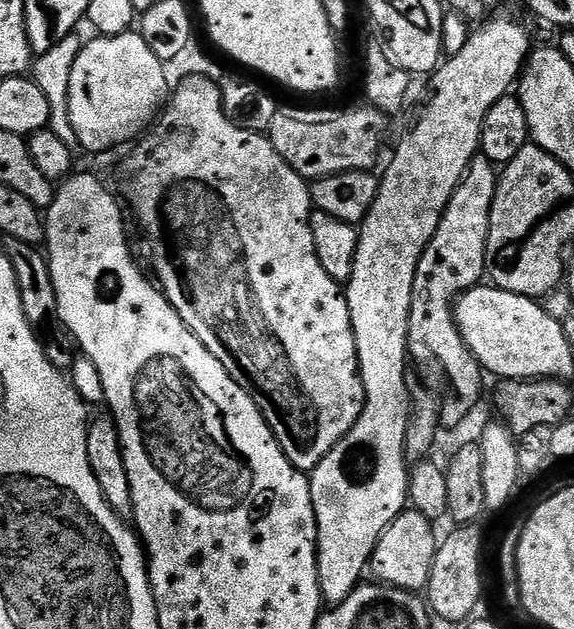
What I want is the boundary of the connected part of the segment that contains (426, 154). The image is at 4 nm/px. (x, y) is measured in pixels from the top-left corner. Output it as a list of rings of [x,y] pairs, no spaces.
[[[496,16],[493,20],[487,20],[485,19],[479,25],[481,28],[477,32],[475,29],[469,35],[466,46],[462,46],[459,54],[447,57],[441,63],[440,67],[431,73],[432,97],[429,98],[428,105],[421,110],[420,117],[416,120],[416,125],[408,132],[408,137],[397,146],[396,153],[393,154],[392,161],[389,162],[384,176],[381,175],[379,177],[380,189],[374,198],[374,206],[370,206],[366,218],[358,226],[358,246],[354,254],[354,270],[352,271],[352,277],[346,285],[346,295],[348,297],[350,318],[352,319],[352,329],[354,330],[354,342],[358,350],[360,377],[362,378],[362,386],[364,387],[364,405],[362,406],[362,414],[358,414],[358,422],[354,422],[352,429],[333,446],[330,454],[326,454],[326,458],[322,458],[320,465],[312,469],[310,473],[312,501],[314,502],[314,514],[316,515],[316,569],[318,570],[318,586],[320,587],[321,601],[328,606],[341,604],[342,602],[346,602],[346,598],[350,598],[350,594],[365,579],[366,573],[369,571],[372,563],[372,555],[382,538],[382,534],[400,517],[401,512],[405,511],[410,504],[408,499],[410,461],[404,455],[404,447],[406,446],[406,426],[410,422],[410,414],[412,413],[412,394],[410,391],[410,379],[408,380],[408,372],[410,376],[408,327],[410,326],[410,306],[412,305],[412,295],[414,294],[414,274],[418,270],[418,262],[422,258],[422,254],[426,250],[430,238],[434,238],[434,234],[438,230],[438,222],[442,218],[442,214],[446,210],[446,206],[450,202],[454,190],[460,185],[461,178],[468,173],[468,168],[481,151],[486,114],[492,109],[494,102],[498,102],[503,96],[509,95],[513,91],[514,85],[521,79],[521,73],[525,69],[525,64],[528,61],[530,53],[528,32],[518,21],[511,20],[508,16]]]

